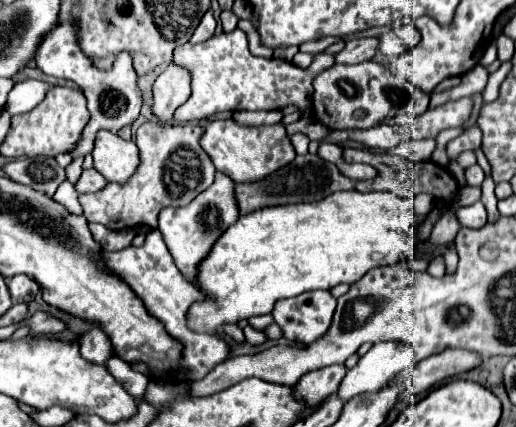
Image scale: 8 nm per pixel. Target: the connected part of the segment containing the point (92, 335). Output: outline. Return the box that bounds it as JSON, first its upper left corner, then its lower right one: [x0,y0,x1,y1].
[80,328,112,364]

